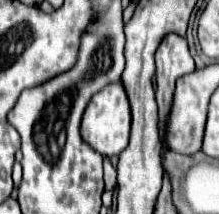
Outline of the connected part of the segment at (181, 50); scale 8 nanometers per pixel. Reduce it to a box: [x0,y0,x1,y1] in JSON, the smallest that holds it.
[156,35,194,151]

